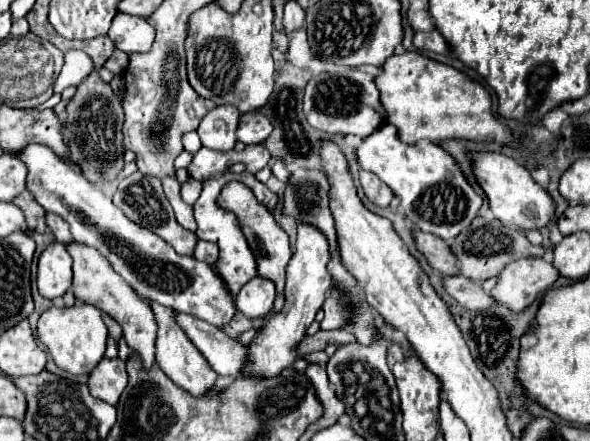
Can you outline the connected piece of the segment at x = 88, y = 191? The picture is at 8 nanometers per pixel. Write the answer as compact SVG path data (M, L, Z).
M32 143L16 153L28 169L26 189L34 201L46 211L60 215L70 225L74 241L98 249L112 265L112 269L146 301L172 307L180 313L190 313L216 327L226 325L232 319L232 297L222 279L210 265L196 261L188 255L178 255L172 245L160 239L156 233L132 223L98 187L88 183L74 167L56 155L46 145Z

